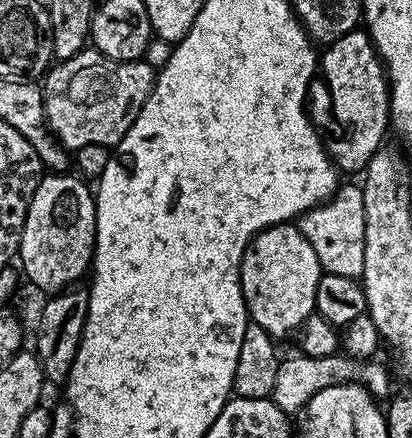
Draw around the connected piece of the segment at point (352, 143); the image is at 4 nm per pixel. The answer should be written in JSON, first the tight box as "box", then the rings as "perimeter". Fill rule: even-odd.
{"box":[318,27,390,174],"perimeter":[[[357,27],[327,46],[318,65],[322,70],[322,77],[324,73],[325,83],[328,84],[328,101],[332,104],[332,122],[328,125],[328,137],[326,133],[328,156],[341,174],[359,174],[368,168],[372,156],[385,144],[384,136],[390,133],[390,86],[388,75],[384,72],[384,62],[380,60],[371,37],[363,28]]]}

